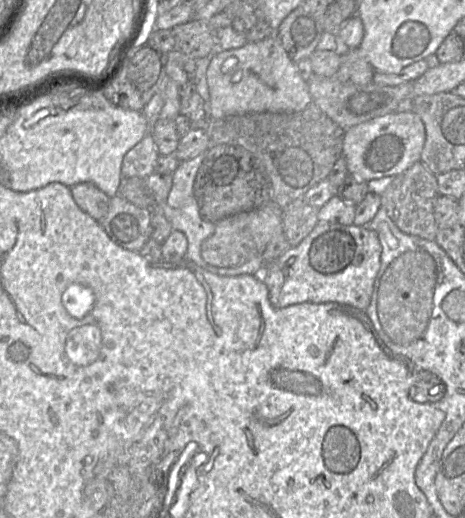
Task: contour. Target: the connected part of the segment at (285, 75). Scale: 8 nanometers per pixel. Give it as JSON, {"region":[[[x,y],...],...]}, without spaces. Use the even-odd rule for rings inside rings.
{"region":[[[271,35],[230,50],[217,49],[206,72],[213,120],[246,113],[298,112],[312,103],[312,96],[281,41]]]}

